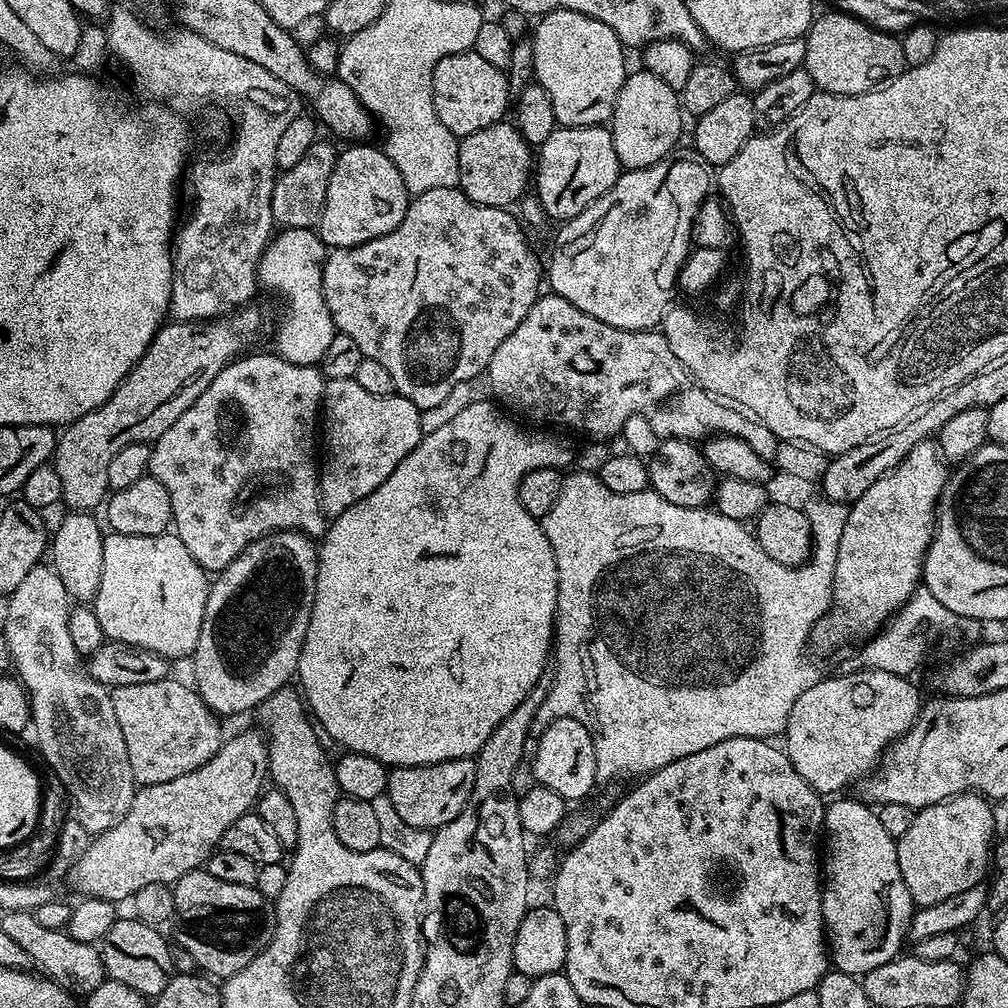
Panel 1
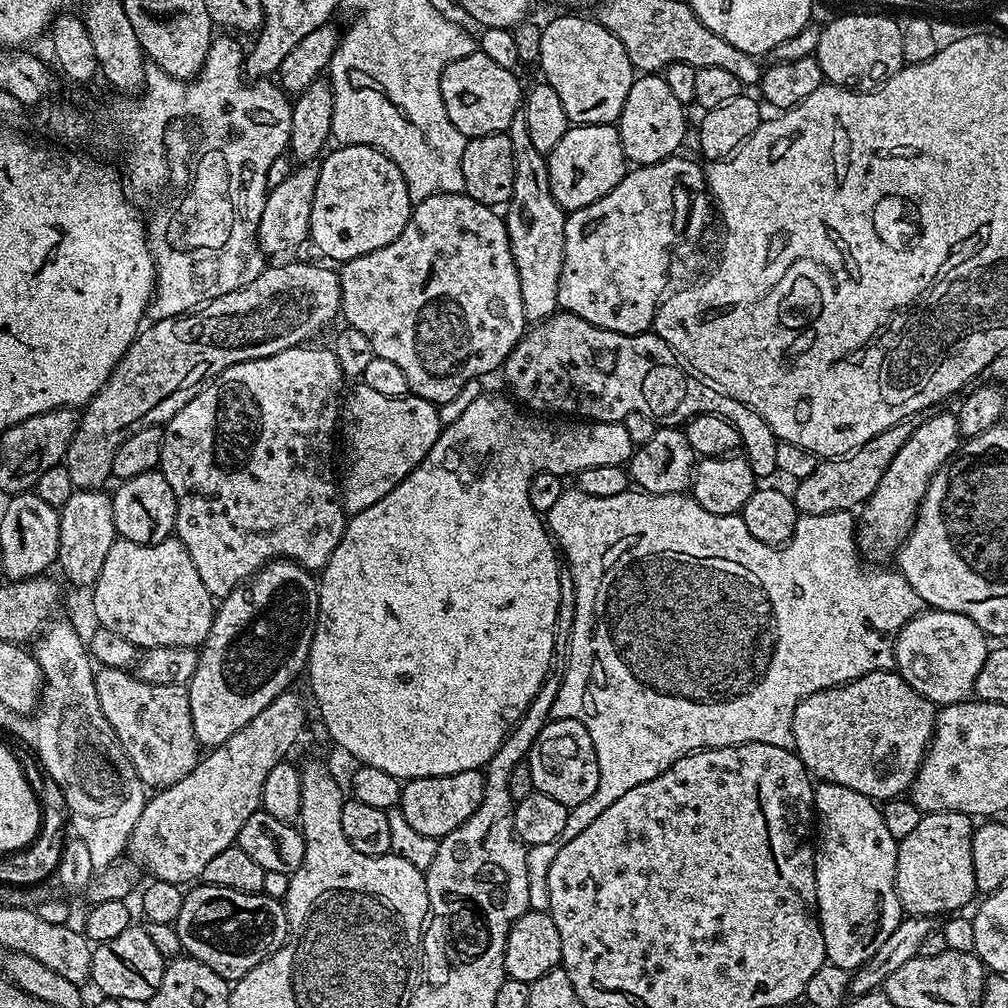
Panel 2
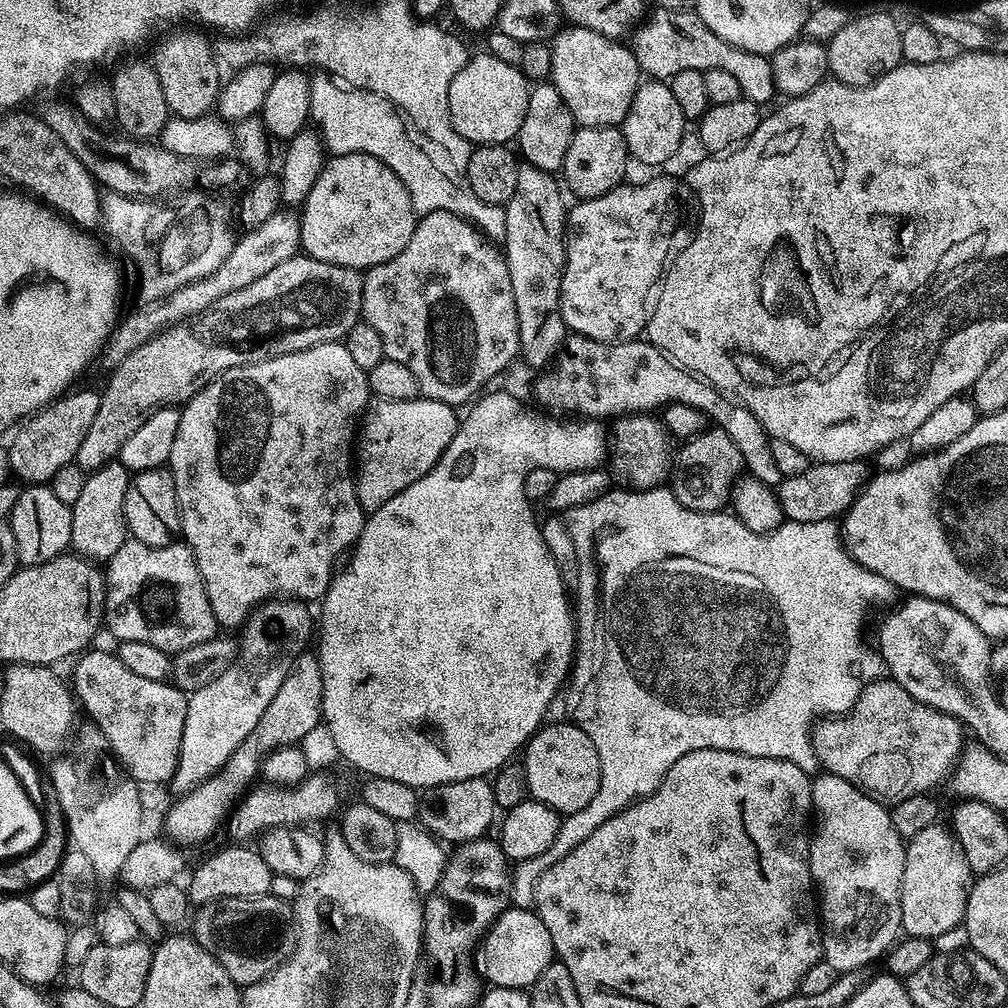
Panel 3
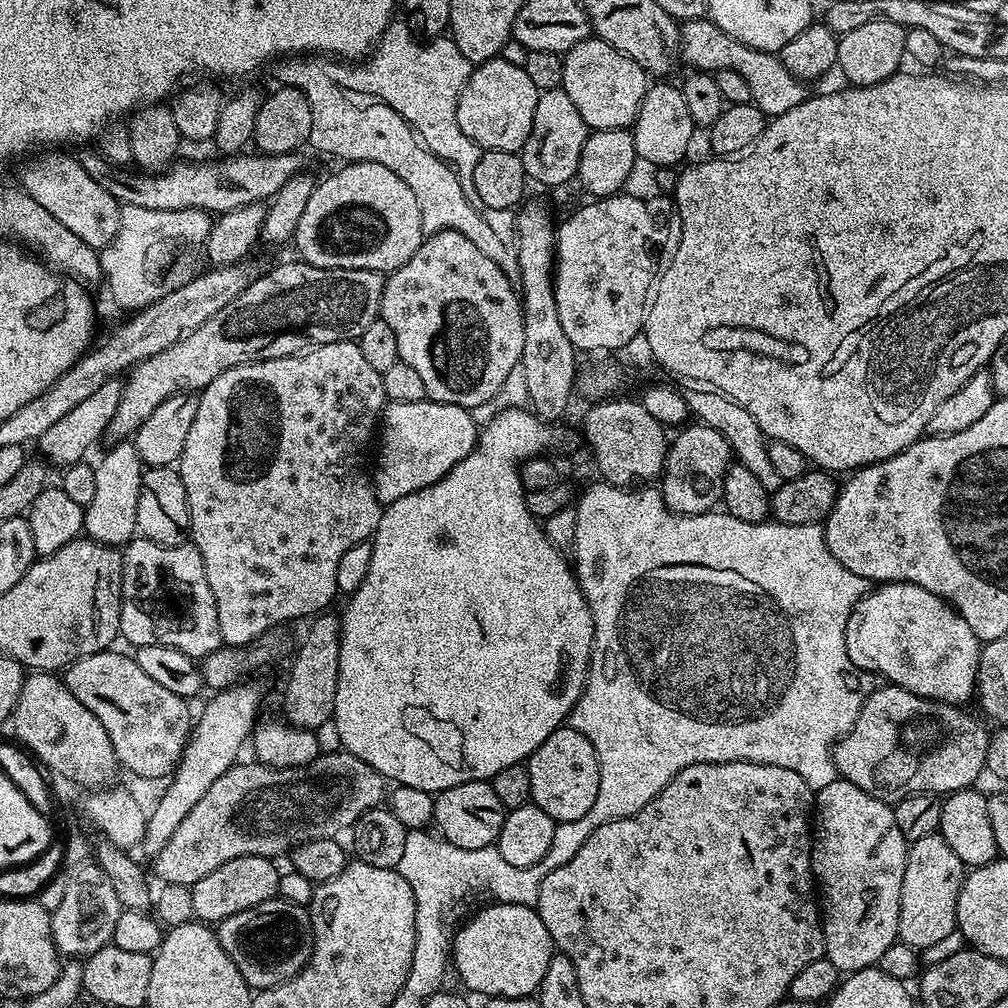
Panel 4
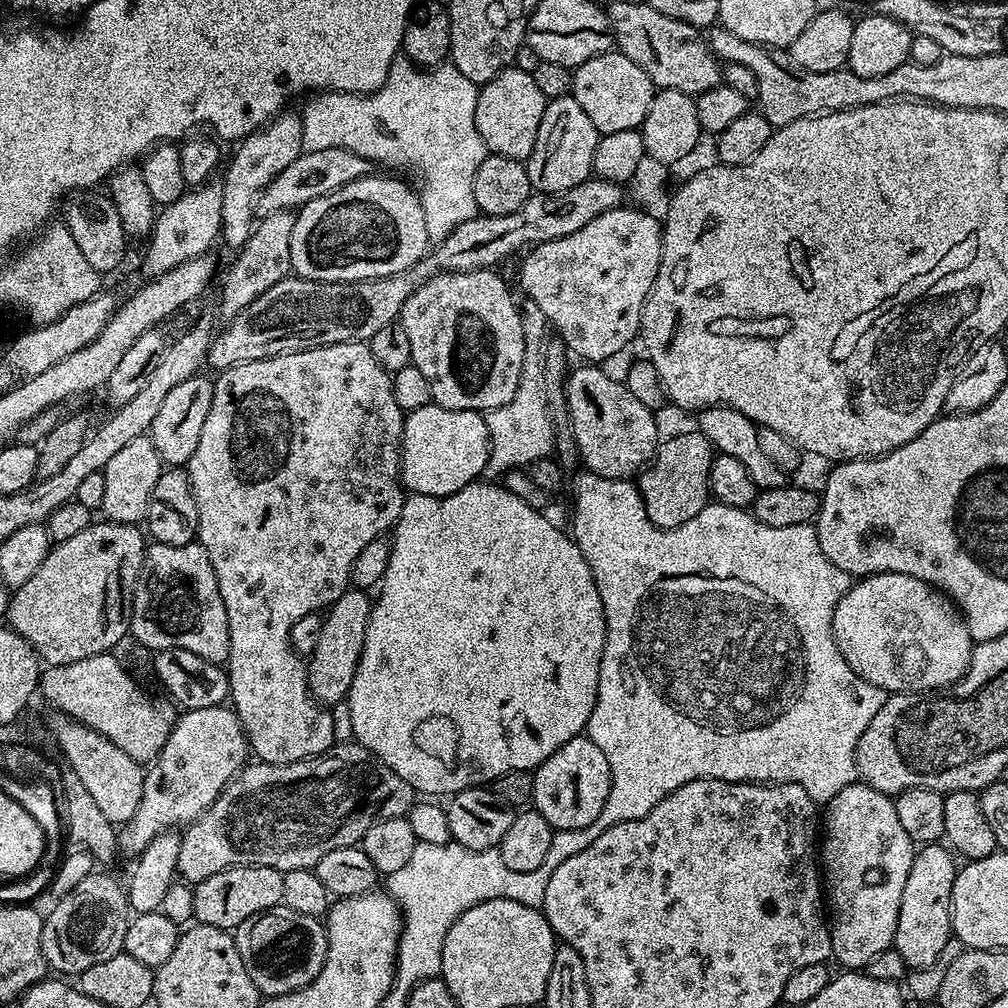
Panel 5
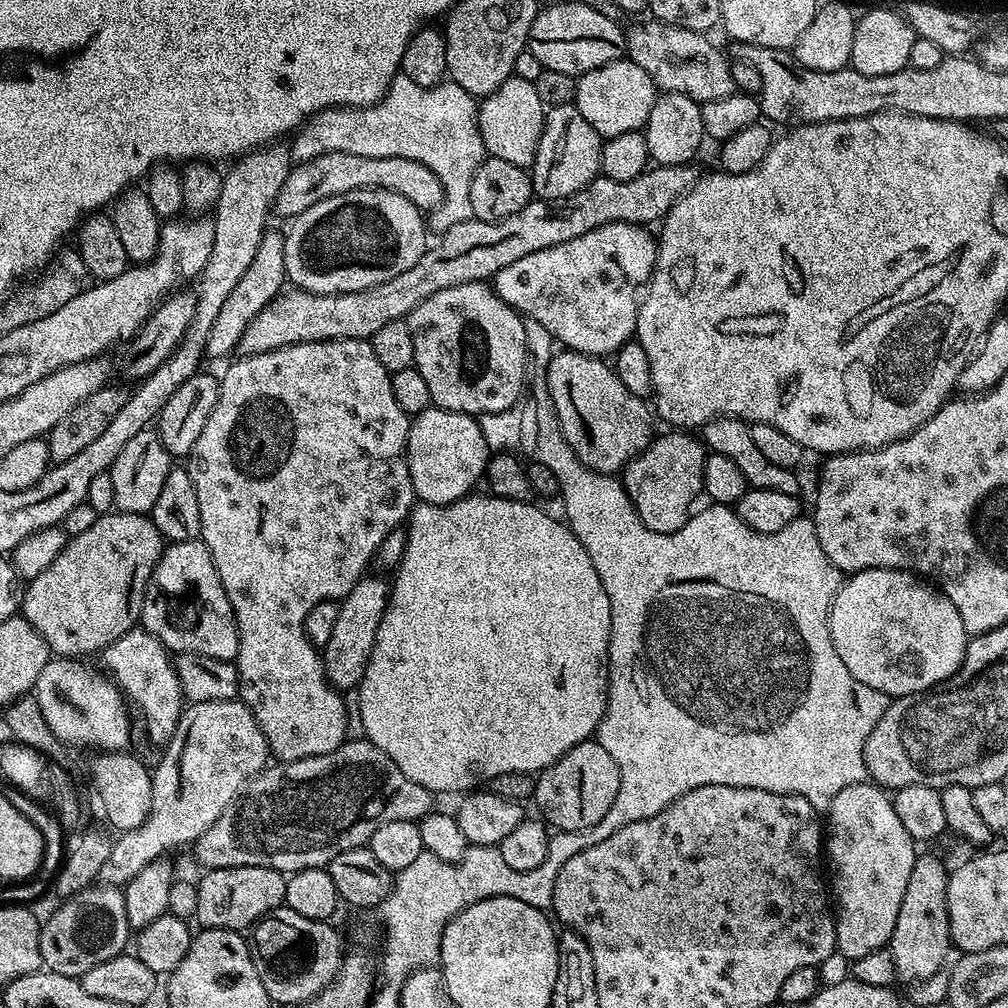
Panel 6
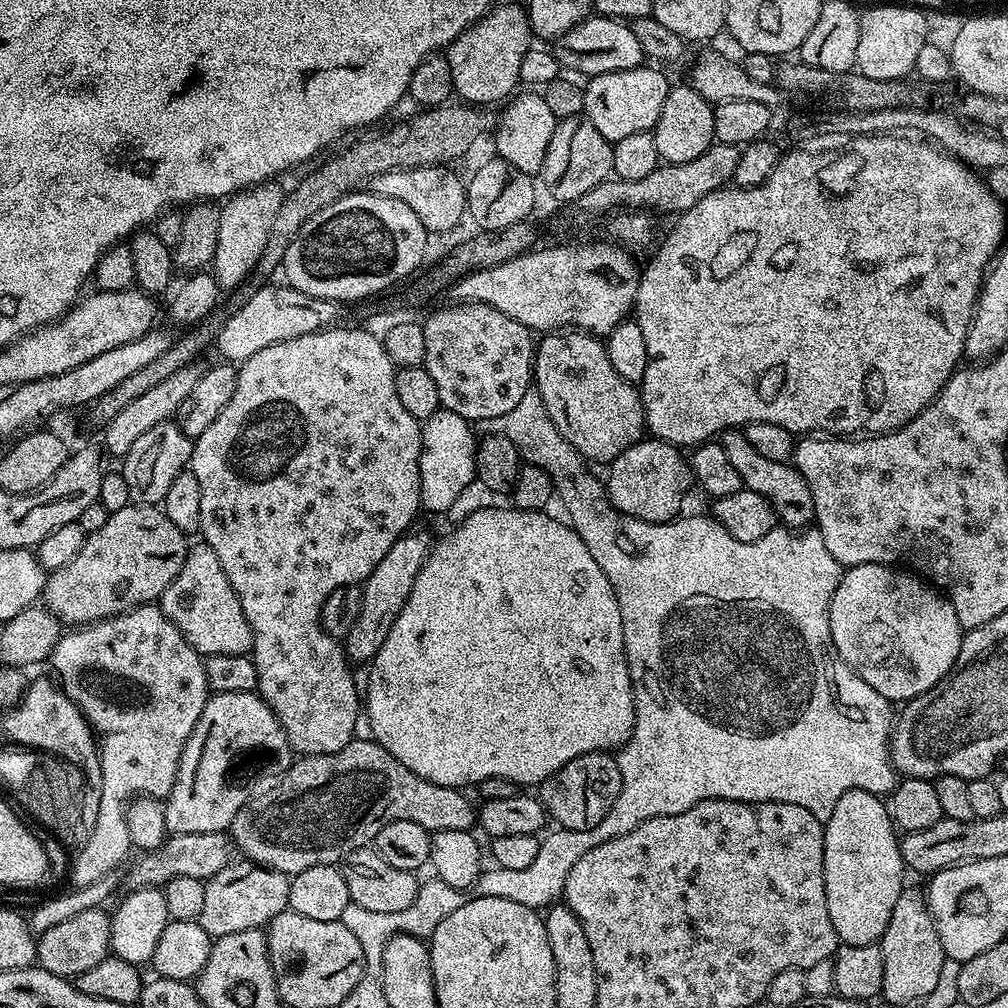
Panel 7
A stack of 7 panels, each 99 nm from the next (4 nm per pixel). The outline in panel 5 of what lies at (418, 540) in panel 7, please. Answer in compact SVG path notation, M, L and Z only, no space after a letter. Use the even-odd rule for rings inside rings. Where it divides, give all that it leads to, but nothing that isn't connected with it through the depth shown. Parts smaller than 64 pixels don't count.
M352 586L323 613L322 634L318 634L318 644L306 660L308 690L319 704L333 706L347 697L354 682L358 658L362 658L362 642L366 642L366 626L373 603L371 595L367 596Z

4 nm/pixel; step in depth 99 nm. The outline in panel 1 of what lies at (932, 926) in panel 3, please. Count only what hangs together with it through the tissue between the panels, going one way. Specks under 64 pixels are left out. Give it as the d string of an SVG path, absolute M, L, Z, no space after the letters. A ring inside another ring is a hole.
M964 792L937 804L928 804L913 815L910 830L896 840L902 882L910 890L913 905L934 906L934 902L962 894L985 879L984 871L987 868L989 871L990 849L994 844L992 831L996 828L991 807L985 797Z

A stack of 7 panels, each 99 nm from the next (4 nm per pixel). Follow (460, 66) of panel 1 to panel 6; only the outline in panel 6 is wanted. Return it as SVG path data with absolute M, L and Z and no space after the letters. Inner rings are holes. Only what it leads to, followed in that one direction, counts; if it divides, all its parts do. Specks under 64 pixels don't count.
M512 76L498 90L479 101L480 133L488 156L502 158L502 162L514 162L514 166L527 169L538 154L538 142L542 138L546 106L538 98L535 84L526 78Z

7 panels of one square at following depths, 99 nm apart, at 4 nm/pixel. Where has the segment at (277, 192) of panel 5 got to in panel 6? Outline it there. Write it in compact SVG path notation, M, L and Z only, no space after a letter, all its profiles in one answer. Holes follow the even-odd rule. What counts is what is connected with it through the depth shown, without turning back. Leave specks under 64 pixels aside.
M324 152L322 158L314 158L310 162L293 167L286 182L282 182L274 212L277 217L280 215L295 218L326 198L334 198L338 194L363 188L385 188L394 194L402 194L402 198L406 198L415 208L421 210L435 210L444 200L444 186L438 174L434 174L430 166L417 160L401 156L362 158L358 154Z

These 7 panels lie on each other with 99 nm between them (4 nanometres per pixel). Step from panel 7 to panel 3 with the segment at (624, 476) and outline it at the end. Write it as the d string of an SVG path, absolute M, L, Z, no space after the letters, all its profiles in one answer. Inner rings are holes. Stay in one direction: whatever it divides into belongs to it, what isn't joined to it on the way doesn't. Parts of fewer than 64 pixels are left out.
M719 426L709 427L692 437L679 449L674 460L674 471L670 477L672 492L686 506L695 512L719 512L731 501L737 480L745 471L742 454L734 446L734 438Z

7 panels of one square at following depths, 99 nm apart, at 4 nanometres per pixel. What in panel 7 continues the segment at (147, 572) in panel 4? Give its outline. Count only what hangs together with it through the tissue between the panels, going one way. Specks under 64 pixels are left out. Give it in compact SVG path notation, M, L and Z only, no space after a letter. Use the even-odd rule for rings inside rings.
M197 542L189 547L182 570L178 570L174 582L170 582L160 595L158 607L201 657L214 654L243 656L252 651L252 631L246 622L246 614L242 614L238 594L234 594L230 578L226 578L222 562L218 562L218 554L214 554L209 544Z

